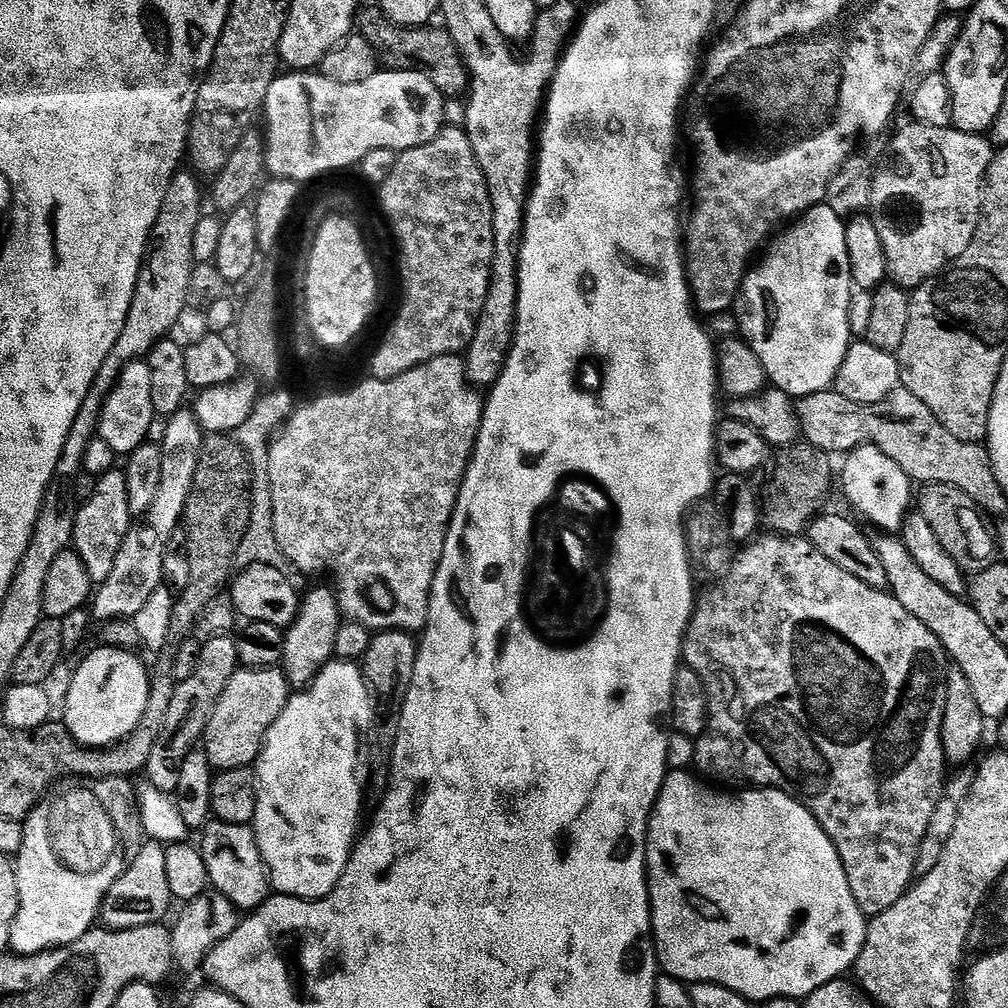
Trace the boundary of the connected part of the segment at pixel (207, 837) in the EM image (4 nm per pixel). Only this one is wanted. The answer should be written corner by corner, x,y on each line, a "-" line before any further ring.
217,819
203,829
202,835
204,841
199,842
198,849
204,856
211,887
229,898
234,908
241,913
247,914
259,908
270,895
270,881
255,827
247,823
229,824

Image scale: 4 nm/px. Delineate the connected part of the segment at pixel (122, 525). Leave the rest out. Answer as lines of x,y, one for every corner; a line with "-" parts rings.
112,470
106,473
99,482
92,498
77,513
74,525
76,531
77,551
85,559
85,564
93,583
101,584
110,576
129,533
134,528
134,517
129,502
129,484
127,473
123,470

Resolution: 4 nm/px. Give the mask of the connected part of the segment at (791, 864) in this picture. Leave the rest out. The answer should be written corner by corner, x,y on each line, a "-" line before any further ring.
673,771
664,781
664,789
660,791
660,797
656,800
656,809
652,812
652,820
648,823
648,866
655,895
657,897
708,896
704,900
705,905
700,904
697,908
691,908
690,905
684,904
677,910
676,916
680,919
676,924
677,930
684,936
692,936
695,932
716,932
717,938
722,943
728,944
728,949
725,952
716,948
712,952
713,960
707,960
708,952
706,949
700,948
699,938
690,937
688,948
692,952
697,951
696,956
681,958
680,972
678,971
679,979
684,982
711,981
714,984
724,984
754,1002
757,1000
761,1000
761,1002
777,1000
779,996
807,998
822,985
829,984
831,980
841,979
847,973
844,971
851,964
853,967
864,952
864,946
868,943
870,935
870,920
869,917
864,917
865,905
854,887
852,877
848,875
848,870
844,867
844,858
833,833
820,825
813,809
803,799
797,798
795,800
790,793
783,792
783,787
748,786
743,789
745,792
719,792
718,789
703,784
703,782
708,782
703,779
700,780
695,780
688,772

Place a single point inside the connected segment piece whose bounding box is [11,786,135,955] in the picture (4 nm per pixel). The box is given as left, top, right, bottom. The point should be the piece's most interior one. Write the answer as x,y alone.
58,902

